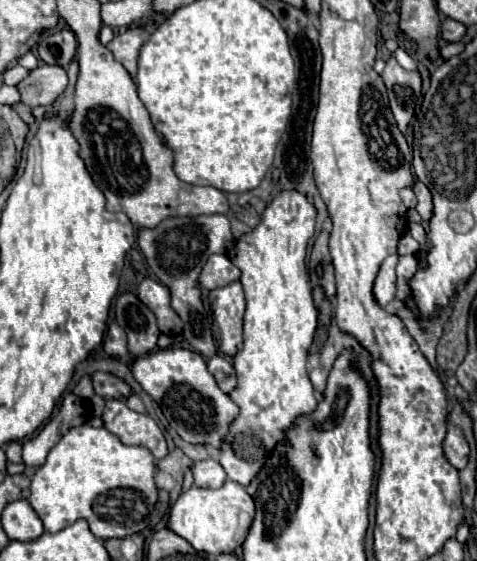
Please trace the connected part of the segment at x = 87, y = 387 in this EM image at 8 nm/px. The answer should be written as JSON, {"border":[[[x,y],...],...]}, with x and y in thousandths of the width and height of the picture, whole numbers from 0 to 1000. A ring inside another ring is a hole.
{"border":[[[174,670],[166,677],[166,684],[153,692],[153,699],[170,709],[191,709],[195,706],[195,684],[191,684],[191,674],[187,670]]]}

